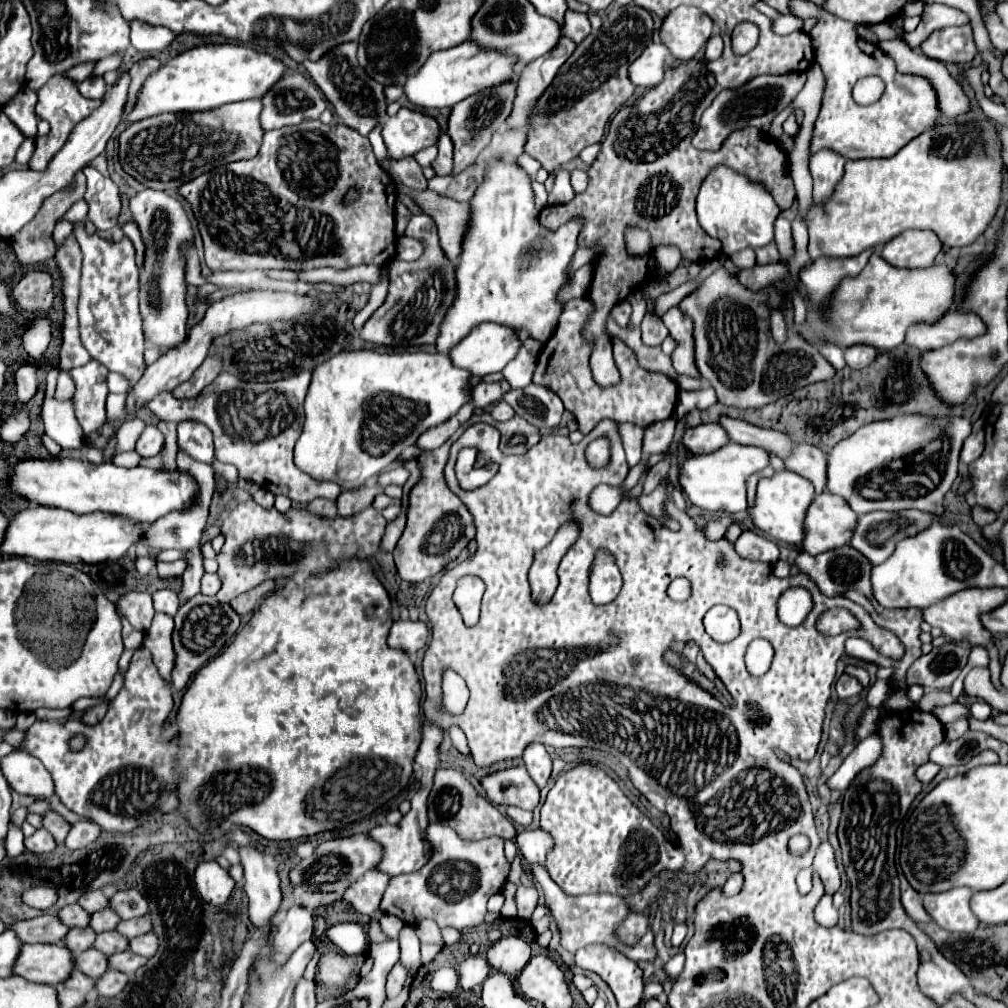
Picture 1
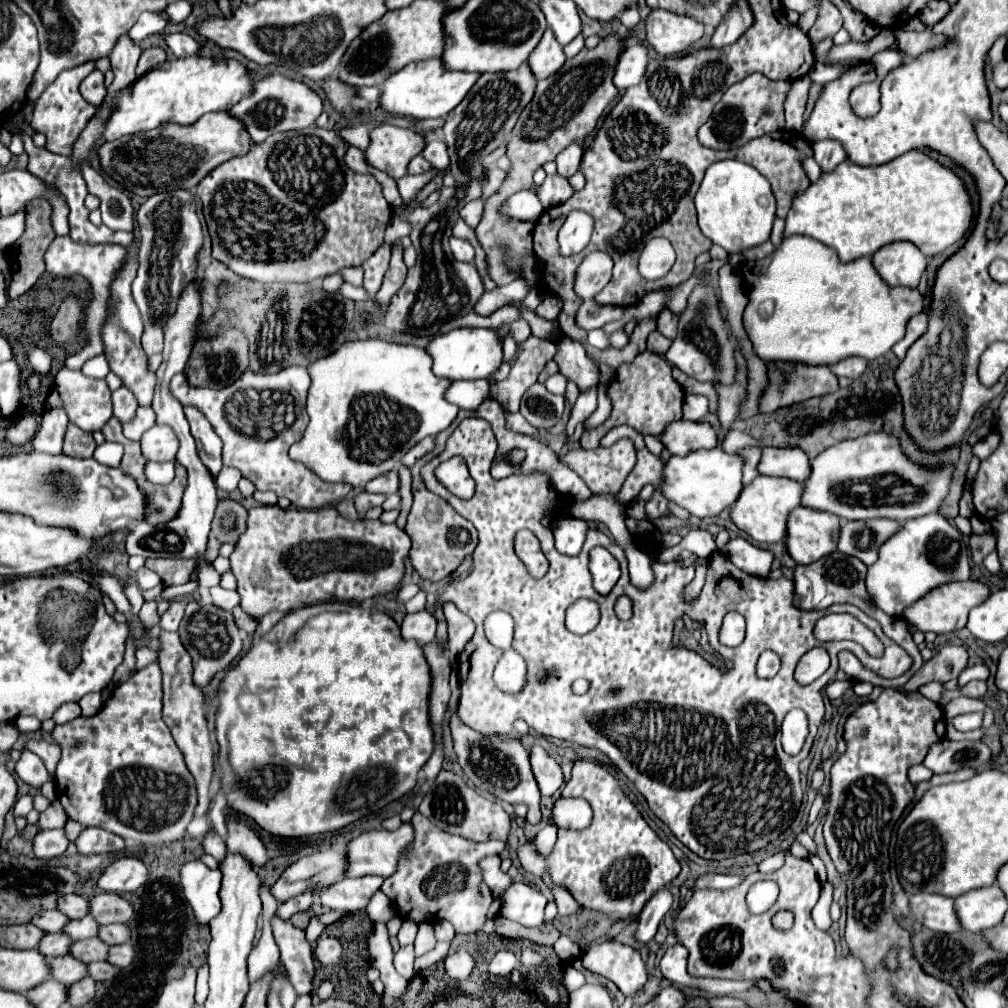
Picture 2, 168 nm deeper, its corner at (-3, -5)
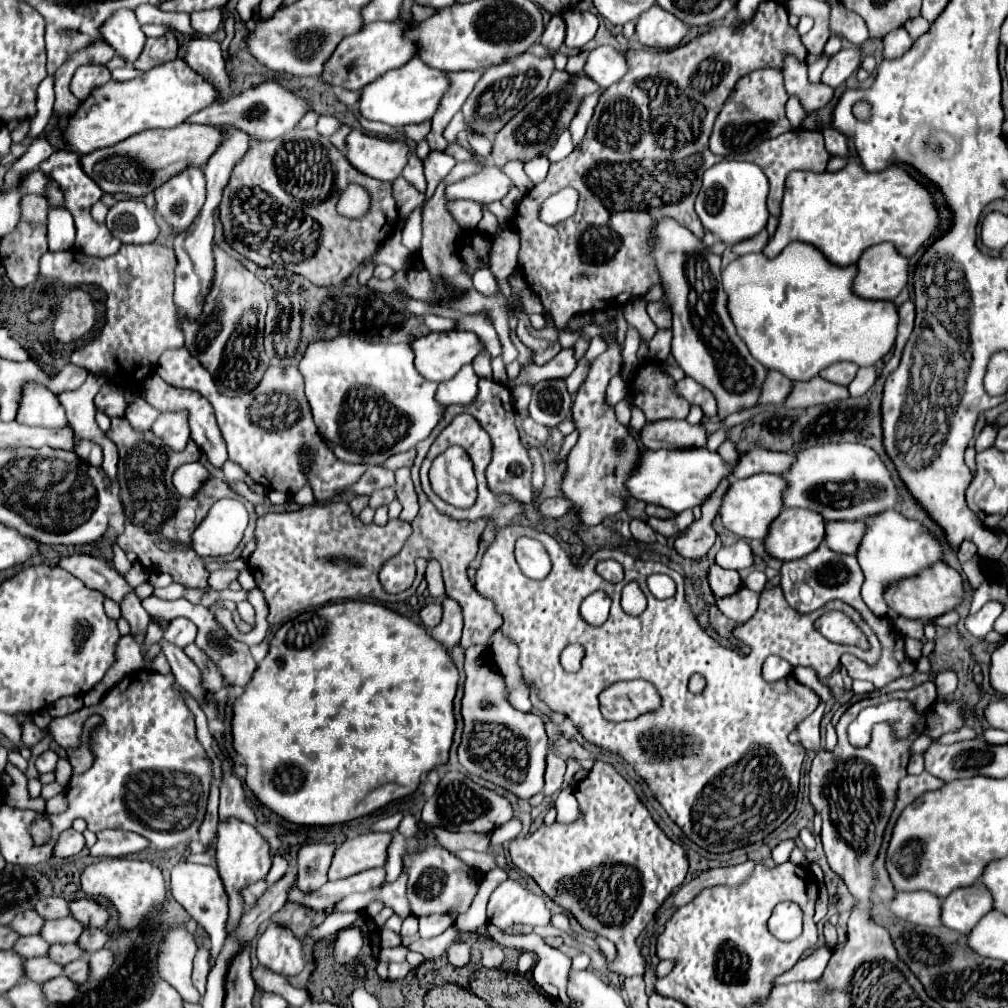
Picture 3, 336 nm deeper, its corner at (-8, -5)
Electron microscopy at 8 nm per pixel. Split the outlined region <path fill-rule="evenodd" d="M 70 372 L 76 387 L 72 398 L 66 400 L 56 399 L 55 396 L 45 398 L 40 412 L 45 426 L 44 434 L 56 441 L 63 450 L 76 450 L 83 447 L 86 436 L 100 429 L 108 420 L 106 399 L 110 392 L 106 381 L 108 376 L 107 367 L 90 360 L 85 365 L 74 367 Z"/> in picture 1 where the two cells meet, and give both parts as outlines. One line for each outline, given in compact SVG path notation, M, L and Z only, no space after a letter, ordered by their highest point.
M90 360L87 364L74 367L70 370L75 383L75 393L72 395L75 406L75 417L84 431L84 436L89 436L107 422L106 399L110 395L108 383L108 369L104 365Z
M55 396L45 398L40 412L45 426L44 434L64 450L76 450L86 442L84 431L75 417L73 398L62 400Z

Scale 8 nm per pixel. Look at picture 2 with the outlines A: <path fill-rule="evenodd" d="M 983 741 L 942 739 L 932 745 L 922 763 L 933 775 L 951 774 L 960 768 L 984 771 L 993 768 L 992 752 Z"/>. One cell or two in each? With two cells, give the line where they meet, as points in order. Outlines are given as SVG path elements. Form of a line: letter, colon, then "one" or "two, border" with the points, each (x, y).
A: one

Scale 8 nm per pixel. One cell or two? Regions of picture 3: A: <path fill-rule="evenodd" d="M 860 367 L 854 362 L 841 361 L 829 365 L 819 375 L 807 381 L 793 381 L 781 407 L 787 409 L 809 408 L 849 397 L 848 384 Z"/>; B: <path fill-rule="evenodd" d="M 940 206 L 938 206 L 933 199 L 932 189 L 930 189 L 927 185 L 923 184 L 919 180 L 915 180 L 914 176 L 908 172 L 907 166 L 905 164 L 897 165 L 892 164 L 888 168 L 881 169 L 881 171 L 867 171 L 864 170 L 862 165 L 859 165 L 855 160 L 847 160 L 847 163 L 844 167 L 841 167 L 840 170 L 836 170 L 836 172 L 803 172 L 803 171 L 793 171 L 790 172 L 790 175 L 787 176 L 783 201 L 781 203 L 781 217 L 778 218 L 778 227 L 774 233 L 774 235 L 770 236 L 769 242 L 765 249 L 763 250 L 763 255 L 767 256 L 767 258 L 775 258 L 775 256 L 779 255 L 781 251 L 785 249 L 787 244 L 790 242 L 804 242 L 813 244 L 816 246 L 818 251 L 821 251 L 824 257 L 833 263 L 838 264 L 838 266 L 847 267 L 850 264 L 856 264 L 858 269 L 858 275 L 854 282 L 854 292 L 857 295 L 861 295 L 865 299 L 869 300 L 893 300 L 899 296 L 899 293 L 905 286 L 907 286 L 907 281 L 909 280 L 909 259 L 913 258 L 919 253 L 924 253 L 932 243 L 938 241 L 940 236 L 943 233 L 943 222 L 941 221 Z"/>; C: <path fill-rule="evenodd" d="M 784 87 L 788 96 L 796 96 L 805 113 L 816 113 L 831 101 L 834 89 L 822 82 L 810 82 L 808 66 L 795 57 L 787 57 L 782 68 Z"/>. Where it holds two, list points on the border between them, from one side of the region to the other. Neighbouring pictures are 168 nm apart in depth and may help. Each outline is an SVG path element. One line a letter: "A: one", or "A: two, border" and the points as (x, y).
A: two, border (819, 375), (833, 382), (847, 387)
B: two, border (908, 259), (890, 241), (887, 241), (870, 246), (858, 258), (856, 263)
C: one

